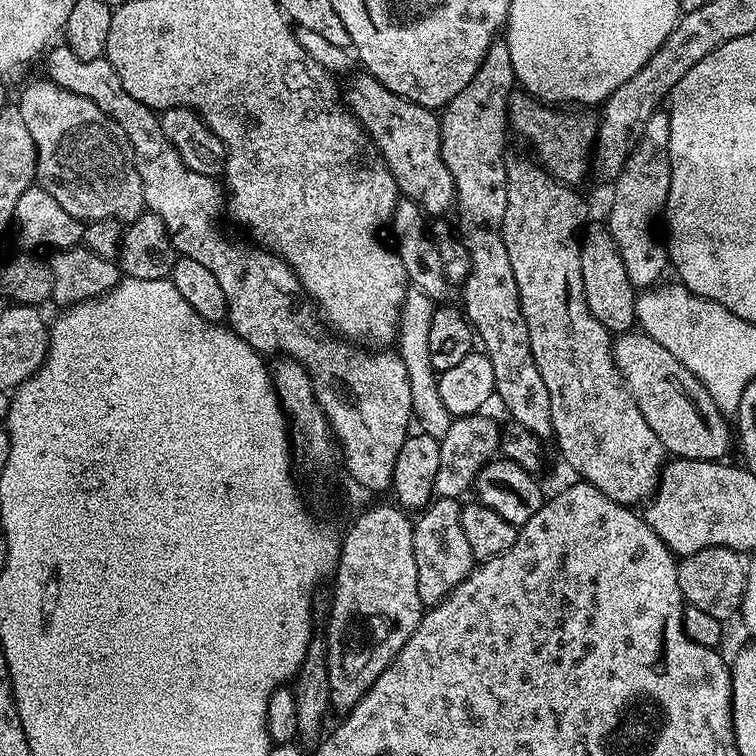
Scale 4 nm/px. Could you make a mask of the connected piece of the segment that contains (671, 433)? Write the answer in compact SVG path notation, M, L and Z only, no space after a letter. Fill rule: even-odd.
M643 330L619 333L612 341L612 357L624 375L628 393L638 402L642 418L658 434L665 453L681 460L723 461L734 448L734 432L730 420L710 398L706 386L666 346L658 346Z

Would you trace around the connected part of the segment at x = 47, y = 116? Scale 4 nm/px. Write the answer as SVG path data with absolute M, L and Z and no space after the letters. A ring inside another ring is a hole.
M50 78L32 80L20 92L18 111L22 114L22 122L26 122L26 130L30 130L30 138L34 138L35 179L39 187L46 189L50 198L66 210L66 214L81 222L111 219L131 222L146 211L144 183L136 169L136 156L130 142L124 131L89 96L74 94Z

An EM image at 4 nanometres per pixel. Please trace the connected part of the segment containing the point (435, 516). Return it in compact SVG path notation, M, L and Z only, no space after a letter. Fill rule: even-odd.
M436 498L415 517L412 525L414 538L414 566L418 569L418 598L426 606L442 602L470 575L474 557L466 532L462 530L459 499Z

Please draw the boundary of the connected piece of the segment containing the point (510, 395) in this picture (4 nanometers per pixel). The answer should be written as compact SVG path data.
M498 38L486 50L482 66L454 94L454 98L439 113L440 153L446 162L446 170L454 178L456 198L454 212L460 215L458 235L470 252L472 269L462 285L464 304L462 311L472 325L475 335L484 345L483 351L492 360L496 371L495 395L500 396L511 419L517 420L535 436L552 436L550 414L550 390L538 374L534 354L530 350L530 330L526 330L526 318L522 318L522 306L518 294L518 282L514 282L514 269L510 266L510 254L506 254L500 227L506 214L506 182L508 166L504 156L504 143L510 137L508 99L518 81L514 74L514 62L510 62L508 41Z

